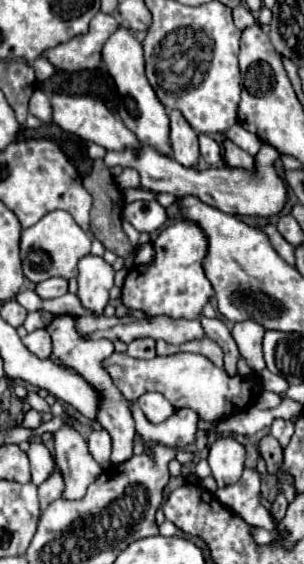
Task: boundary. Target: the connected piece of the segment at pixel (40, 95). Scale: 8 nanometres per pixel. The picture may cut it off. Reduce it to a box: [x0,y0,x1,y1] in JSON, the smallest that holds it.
[29,89,51,123]

